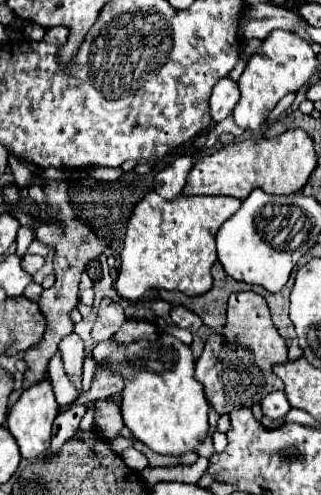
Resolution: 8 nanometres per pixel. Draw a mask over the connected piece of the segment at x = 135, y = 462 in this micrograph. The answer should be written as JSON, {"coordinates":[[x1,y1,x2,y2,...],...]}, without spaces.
{"coordinates":[[126,449,126,451,122,453,122,459,124,459,124,463,126,463,130,469,134,469,134,471,144,471,144,469,148,467,148,459,146,459,140,451,136,451,136,449]]}

